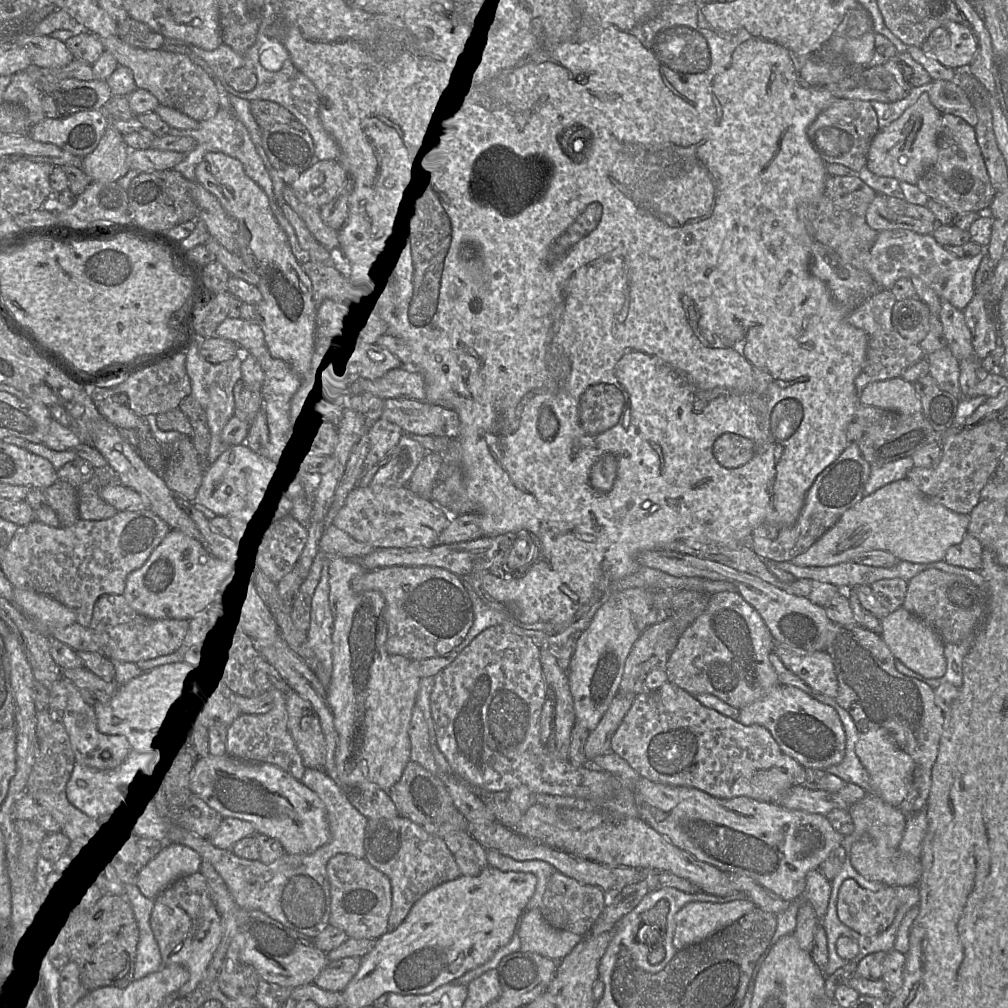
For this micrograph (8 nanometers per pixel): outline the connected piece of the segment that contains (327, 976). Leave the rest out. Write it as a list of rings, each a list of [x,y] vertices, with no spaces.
[[[346,957],[329,962],[313,984],[331,992],[342,992],[358,972],[362,957]]]

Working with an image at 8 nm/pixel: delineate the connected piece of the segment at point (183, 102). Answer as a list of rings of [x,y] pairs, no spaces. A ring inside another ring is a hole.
[[[117,36],[98,37],[104,50],[110,52],[118,65],[128,67],[137,88],[153,94],[164,105],[176,109],[198,122],[214,117],[219,111],[219,94],[211,77],[187,55],[163,49],[141,49],[122,42]]]

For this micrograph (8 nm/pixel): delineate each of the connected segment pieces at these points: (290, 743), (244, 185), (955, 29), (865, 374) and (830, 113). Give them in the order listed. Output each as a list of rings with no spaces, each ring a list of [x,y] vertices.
[[[274,687],[270,690],[273,697],[270,711],[264,714],[240,714],[231,722],[226,733],[226,754],[247,762],[276,765],[301,780],[306,767],[288,730],[285,694]]]
[[[222,152],[207,153],[195,169],[195,178],[219,200],[226,213],[239,224],[239,256],[245,265],[259,276],[257,288],[261,292],[262,300],[255,306],[256,322],[264,332],[271,356],[290,364],[293,371],[303,378],[314,351],[316,307],[312,299],[312,286],[309,277],[291,251],[288,238],[270,208],[266,193],[246,175],[239,160]]]
[[[949,21],[942,26],[948,30],[949,45],[925,54],[956,72],[968,69],[977,51],[976,37],[970,29],[957,22]]]
[[[880,289],[849,314],[848,322],[856,328],[865,331],[868,340],[865,364],[855,379],[855,387],[858,394],[870,383],[901,377],[907,368],[925,358],[919,344],[903,338],[894,328],[891,317],[892,308],[896,301],[890,290]]]
[[[839,98],[817,116],[807,135],[826,163],[841,164],[858,173],[867,165],[871,143],[879,130],[877,114],[869,101]]]

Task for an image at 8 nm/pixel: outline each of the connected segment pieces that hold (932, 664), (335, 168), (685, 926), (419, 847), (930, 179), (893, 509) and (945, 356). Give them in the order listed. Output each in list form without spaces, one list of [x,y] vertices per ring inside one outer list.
[[[903,607],[881,620],[880,636],[889,647],[894,658],[925,678],[940,678],[946,672],[944,642],[937,631],[919,617]]]
[[[322,160],[302,172],[290,188],[299,201],[321,209],[337,196],[347,175],[338,160]]]
[[[741,899],[726,903],[711,903],[705,901],[689,902],[675,915],[676,927],[673,945],[680,951],[689,945],[701,942],[737,921],[755,907],[756,905],[750,899]]]
[[[401,815],[389,819],[368,819],[364,849],[366,861],[387,875],[391,882],[392,905],[388,931],[395,930],[406,919],[412,906],[428,891],[461,875],[443,838],[427,832]]]
[[[942,114],[937,147],[937,160],[919,179],[918,188],[930,199],[946,205],[954,215],[964,212],[988,212],[997,193],[991,185],[975,129],[961,117]]]
[[[908,478],[887,484],[846,510],[839,520],[804,553],[790,560],[797,566],[824,567],[848,562],[860,553],[882,550],[892,553],[899,561],[928,564],[942,561],[947,550],[962,542],[968,532],[970,514],[960,514],[931,502]]]
[[[949,347],[928,354],[926,359],[929,363],[929,374],[939,388],[957,398],[963,398],[959,385],[959,361],[953,356]]]

